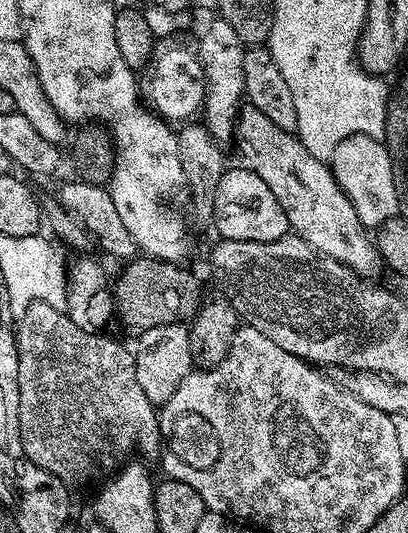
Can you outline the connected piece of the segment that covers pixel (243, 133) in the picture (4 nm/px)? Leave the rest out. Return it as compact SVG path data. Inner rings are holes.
M246 105L239 110L235 128L236 144L242 154L241 166L247 167L280 201L290 222L290 231L299 235L319 255L335 259L362 277L370 277L380 267L378 249L367 228L356 217L352 201L340 189L329 166L312 157L298 140L297 134L280 129L260 113L260 109Z

